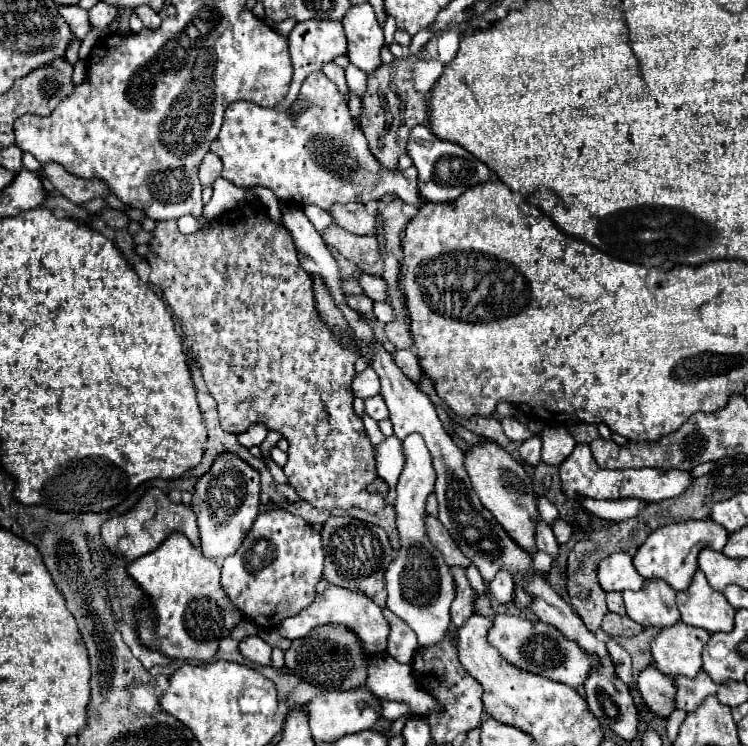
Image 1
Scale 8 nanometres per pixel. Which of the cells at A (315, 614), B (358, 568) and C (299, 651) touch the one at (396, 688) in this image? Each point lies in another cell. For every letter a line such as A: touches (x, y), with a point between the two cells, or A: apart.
A: touches (377, 654)
B: apart
C: touches (366, 671)

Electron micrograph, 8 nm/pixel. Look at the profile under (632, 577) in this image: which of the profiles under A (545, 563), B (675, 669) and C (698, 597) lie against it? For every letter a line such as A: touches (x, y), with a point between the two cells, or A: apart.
A: apart
B: apart
C: apart

